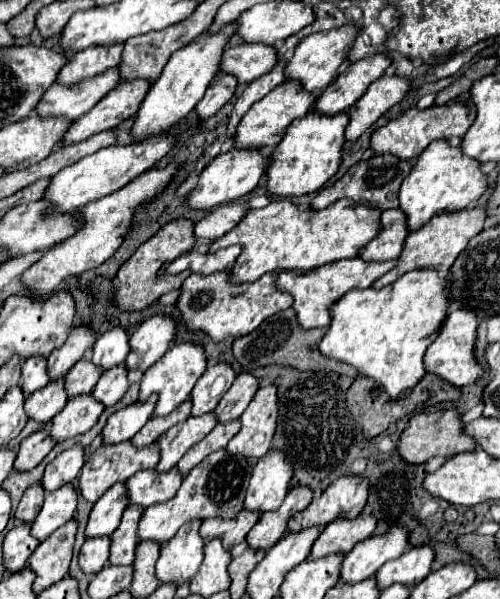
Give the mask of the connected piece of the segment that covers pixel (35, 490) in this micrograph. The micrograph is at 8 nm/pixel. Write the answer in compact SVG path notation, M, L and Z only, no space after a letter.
M40 485L28 487L20 505L18 505L18 509L16 509L16 521L32 523L40 513L42 501L44 501L44 489Z

